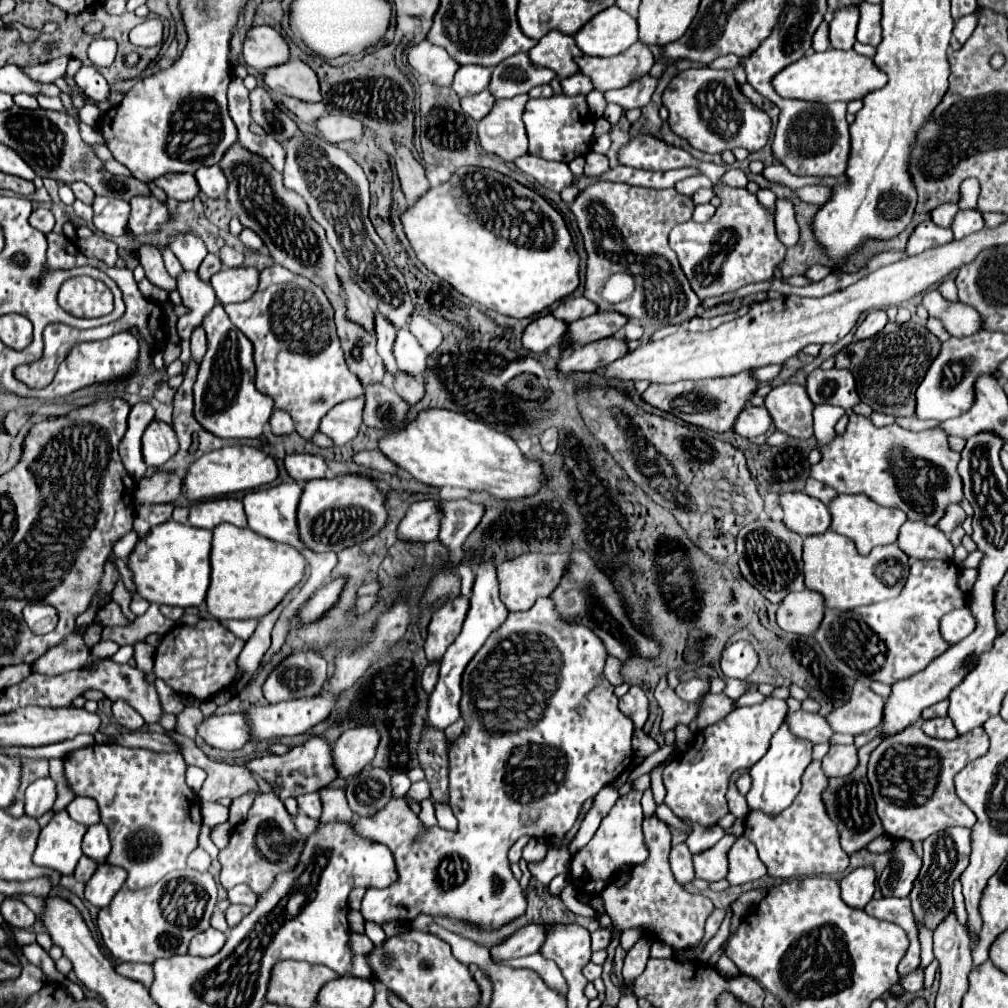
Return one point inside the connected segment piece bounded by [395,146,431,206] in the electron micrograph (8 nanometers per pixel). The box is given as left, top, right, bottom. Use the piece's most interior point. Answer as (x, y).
(414, 184)

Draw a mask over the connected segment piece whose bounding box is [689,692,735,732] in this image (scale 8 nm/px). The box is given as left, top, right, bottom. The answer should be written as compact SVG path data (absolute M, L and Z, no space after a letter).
M707 694L701 704L699 716L689 724L691 732L699 732L701 728L707 728L709 724L715 724L717 720L723 720L729 712L735 710L735 700L729 700L729 696L723 694Z

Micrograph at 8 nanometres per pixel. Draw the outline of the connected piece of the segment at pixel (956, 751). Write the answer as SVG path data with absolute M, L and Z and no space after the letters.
M913 726L883 740L871 754L867 778L873 788L877 814L883 820L885 834L891 838L923 842L933 832L941 832L949 826L973 828L975 814L957 798L953 778L969 762L985 756L987 750L989 738L983 728L975 728L955 740L937 740L925 736L921 728Z

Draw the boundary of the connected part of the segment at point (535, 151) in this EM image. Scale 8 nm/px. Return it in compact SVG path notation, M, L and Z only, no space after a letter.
M551 96L551 98L531 98L523 112L523 122L529 138L529 154L569 164L577 156L587 156L591 152L593 140L593 116L589 112L585 96Z

